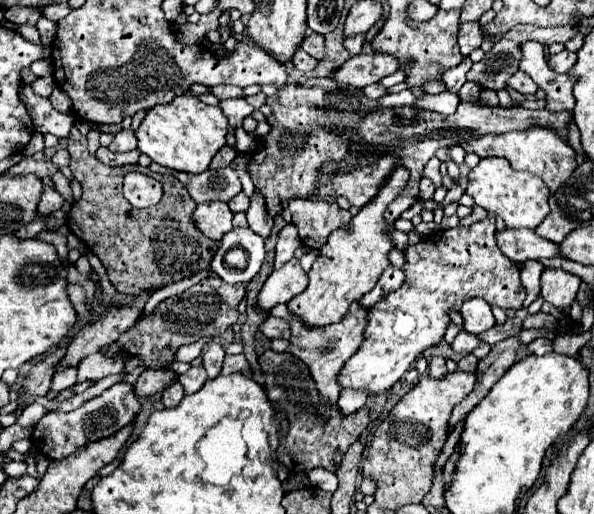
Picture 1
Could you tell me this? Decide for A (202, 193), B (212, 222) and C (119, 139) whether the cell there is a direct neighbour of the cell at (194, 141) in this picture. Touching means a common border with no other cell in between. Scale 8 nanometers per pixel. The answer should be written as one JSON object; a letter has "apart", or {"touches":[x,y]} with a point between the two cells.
{"A":{"touches":[201,172]},"B":"apart","C":{"touches":[135,138]}}

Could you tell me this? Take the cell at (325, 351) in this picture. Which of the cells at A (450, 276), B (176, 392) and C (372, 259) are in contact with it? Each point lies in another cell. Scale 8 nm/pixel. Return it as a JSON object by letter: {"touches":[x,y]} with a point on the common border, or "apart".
{"A":{"touches":[352,354]},"B":"apart","C":{"touches":[317,326]}}

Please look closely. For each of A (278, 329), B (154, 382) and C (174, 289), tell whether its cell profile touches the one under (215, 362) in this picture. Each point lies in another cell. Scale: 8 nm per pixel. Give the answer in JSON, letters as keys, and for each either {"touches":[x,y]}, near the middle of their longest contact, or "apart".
{"A":"apart","B":"apart","C":"apart"}

